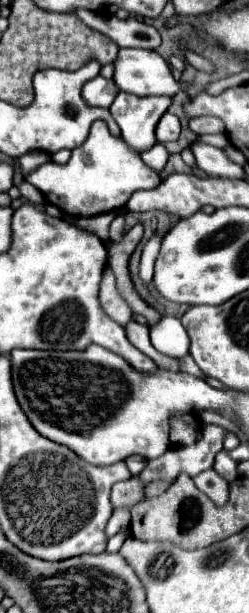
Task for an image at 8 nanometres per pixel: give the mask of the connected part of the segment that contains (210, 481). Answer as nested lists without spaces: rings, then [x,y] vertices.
[[[205,470],[199,476],[193,478],[195,486],[207,494],[207,498],[217,504],[217,506],[225,506],[227,502],[227,480],[223,480],[219,474],[215,474],[213,470]]]

